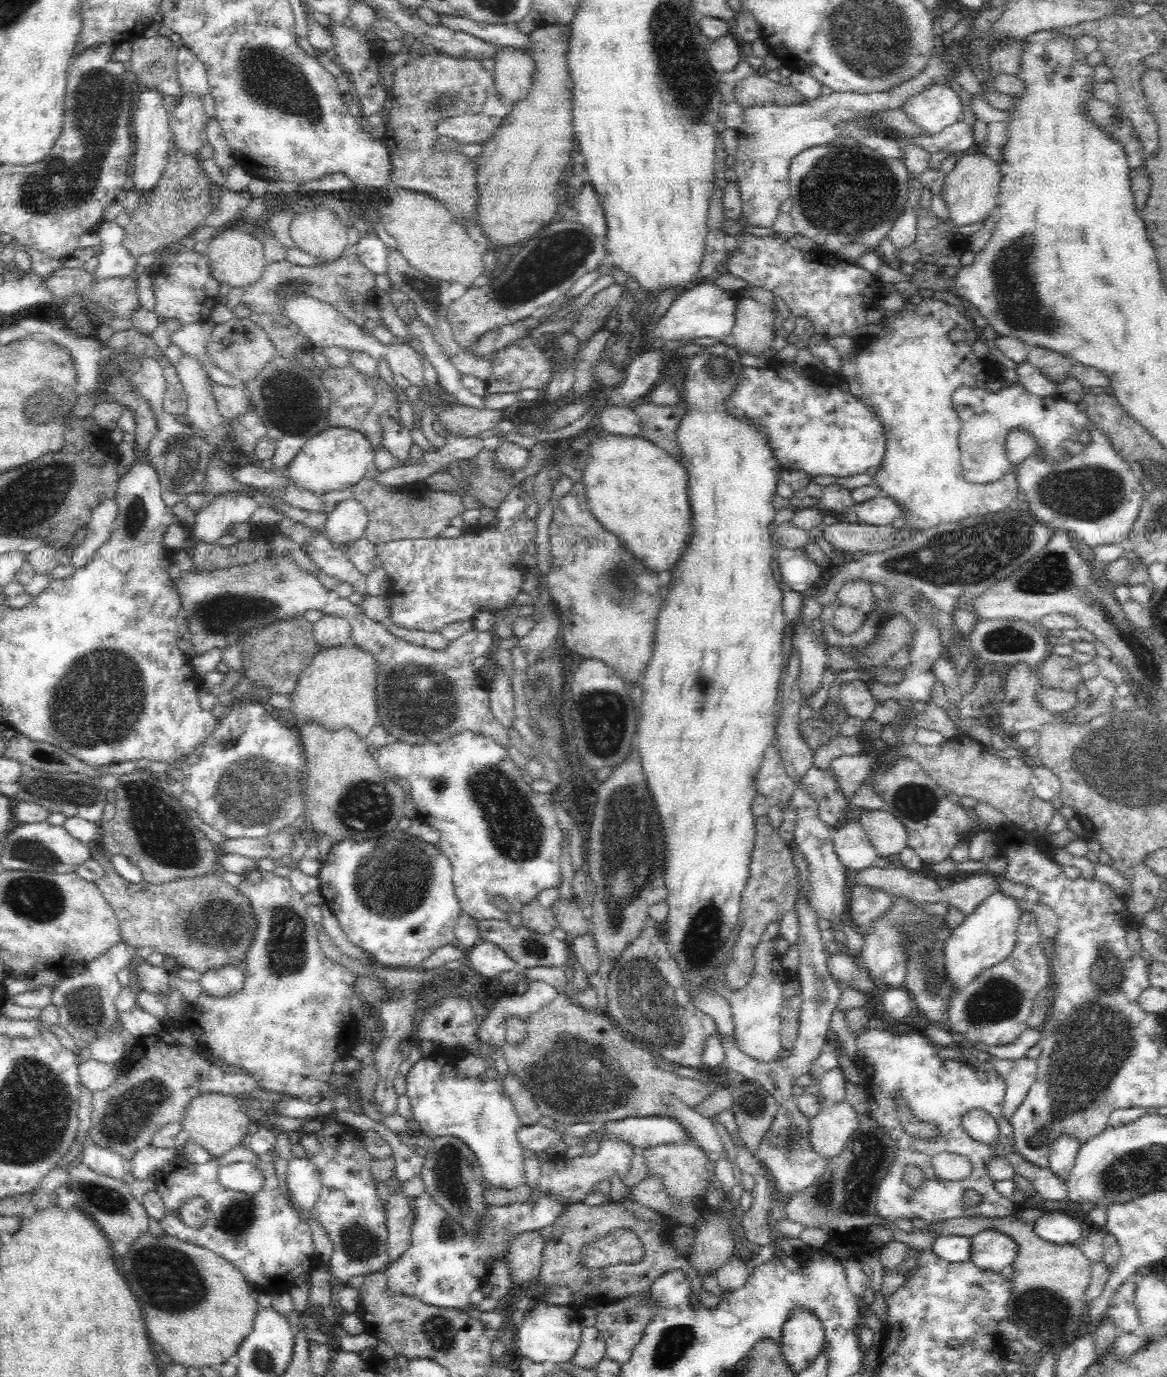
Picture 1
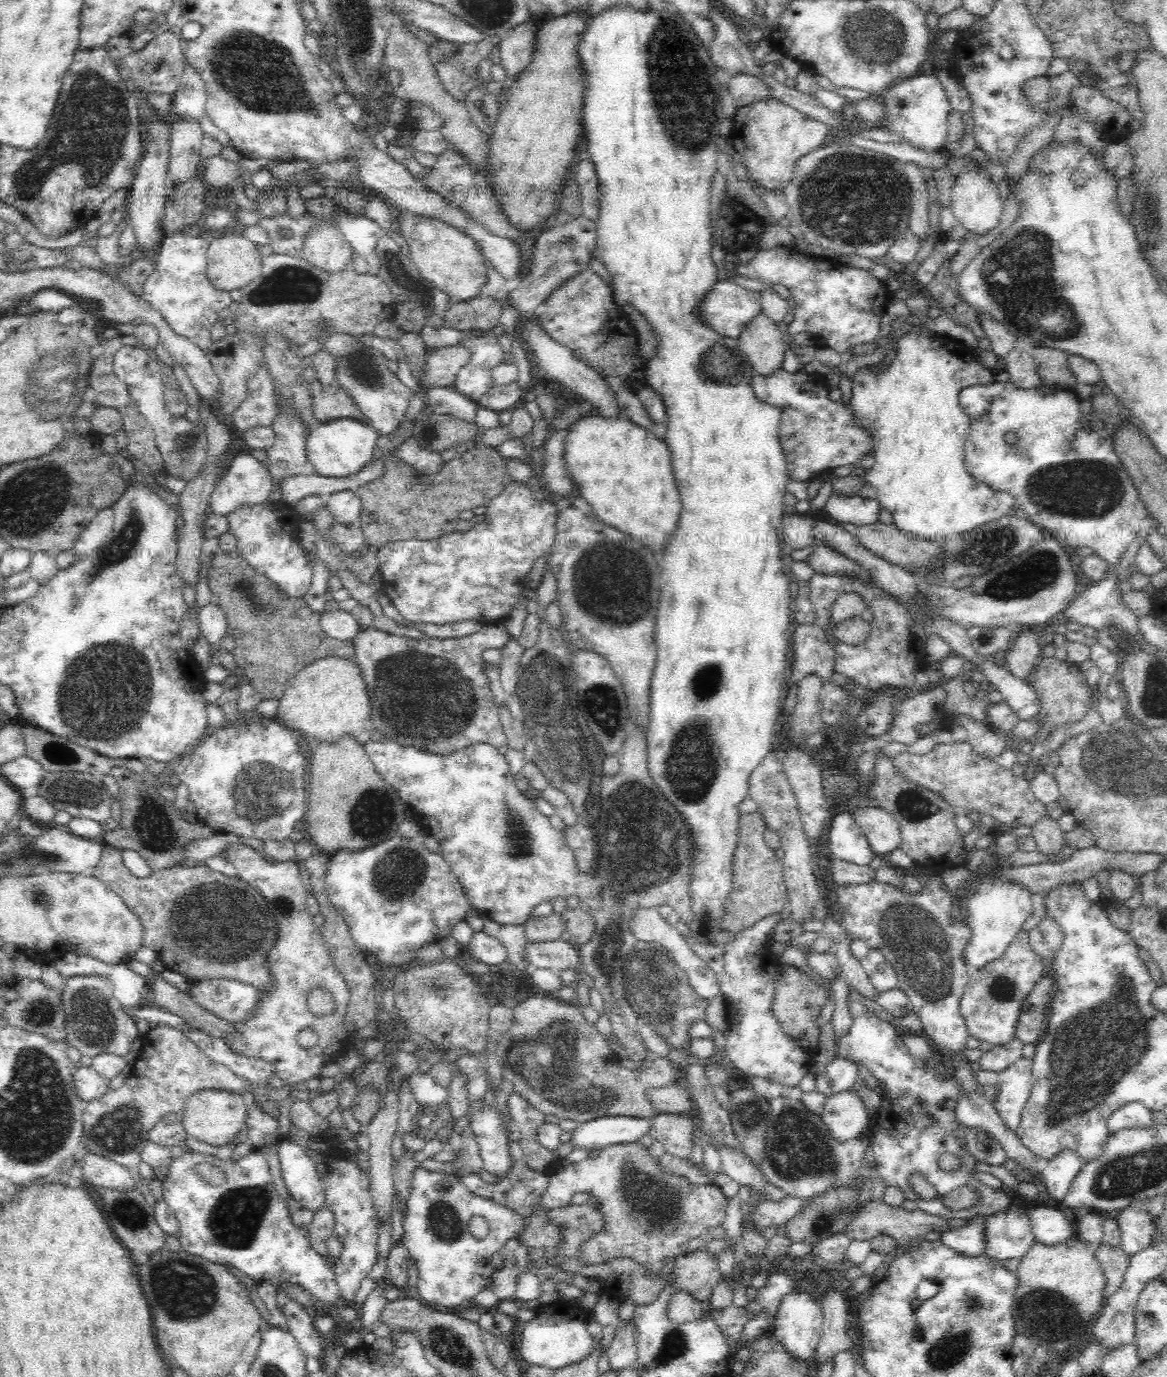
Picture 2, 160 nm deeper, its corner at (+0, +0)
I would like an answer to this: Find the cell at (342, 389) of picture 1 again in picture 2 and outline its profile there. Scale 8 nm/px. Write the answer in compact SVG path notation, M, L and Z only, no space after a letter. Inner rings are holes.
M316 380L308 384L308 391L312 395L310 409L316 420L324 423L336 418L362 418L360 409L340 385L324 386Z

